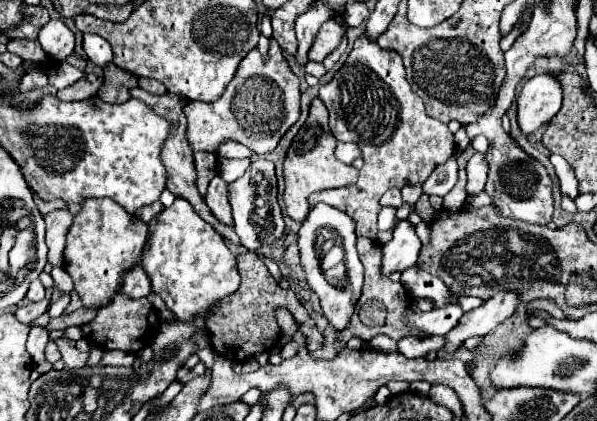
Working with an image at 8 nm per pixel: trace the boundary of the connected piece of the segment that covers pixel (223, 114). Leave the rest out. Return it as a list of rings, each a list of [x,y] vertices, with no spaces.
[[[271,39],[269,59],[263,61],[257,49],[249,51],[221,99],[213,103],[191,101],[185,105],[187,137],[193,151],[217,153],[219,145],[231,139],[243,143],[254,154],[267,155],[299,119],[299,113],[299,79],[287,65],[279,43]]]

